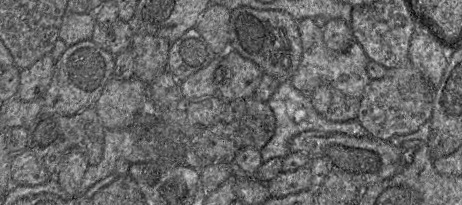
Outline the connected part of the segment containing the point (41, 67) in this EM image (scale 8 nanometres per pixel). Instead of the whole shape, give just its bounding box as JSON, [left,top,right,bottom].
[17,54,56,101]

